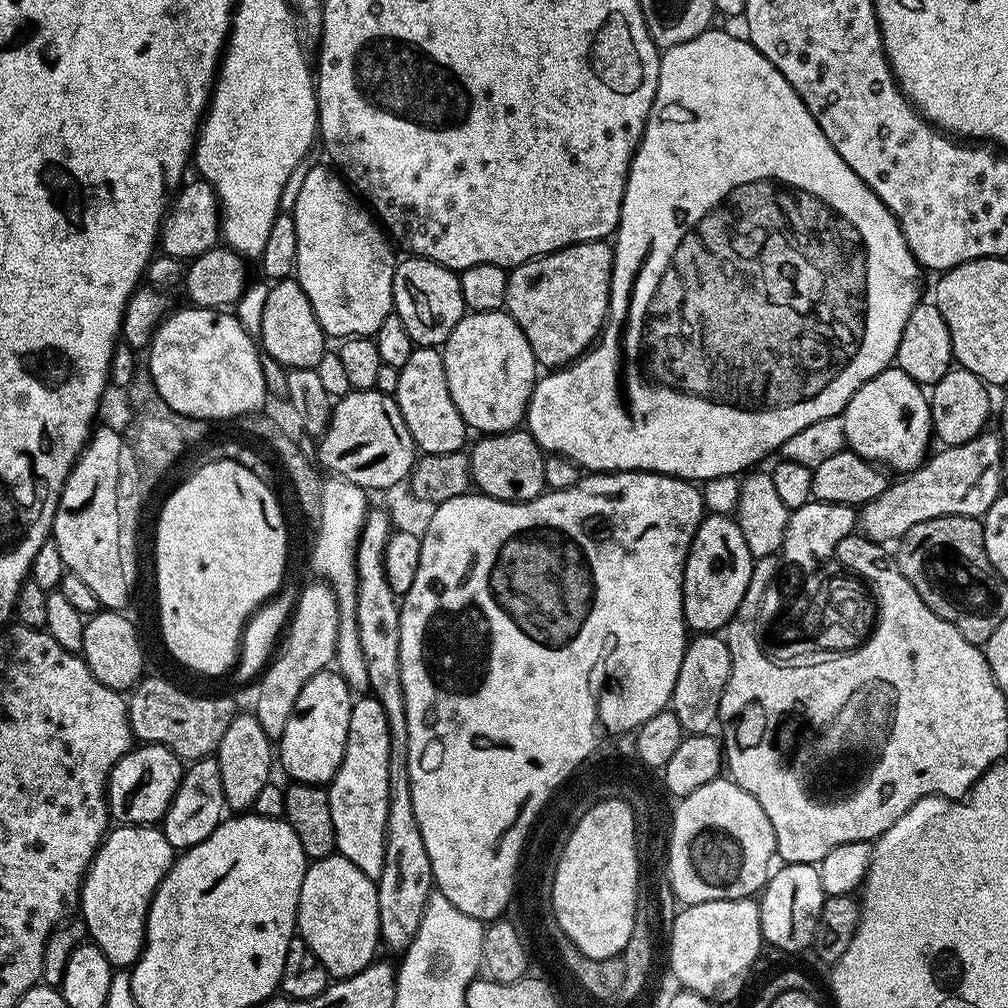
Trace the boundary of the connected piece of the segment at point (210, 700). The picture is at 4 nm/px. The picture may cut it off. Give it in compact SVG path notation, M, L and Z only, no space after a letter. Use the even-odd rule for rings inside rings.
M145 675L135 688L131 689L128 701L128 721L132 727L132 735L137 741L146 744L166 746L181 762L203 760L211 757L222 742L222 734L237 716L238 707L228 696L191 696L180 688L175 688L168 680L160 676Z

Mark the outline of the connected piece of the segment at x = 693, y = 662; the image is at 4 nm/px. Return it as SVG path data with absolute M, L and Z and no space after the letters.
M696 634L687 641L680 657L678 682L672 684L670 710L688 734L708 734L713 731L720 714L720 703L726 682L730 678L732 659L727 639L720 634Z

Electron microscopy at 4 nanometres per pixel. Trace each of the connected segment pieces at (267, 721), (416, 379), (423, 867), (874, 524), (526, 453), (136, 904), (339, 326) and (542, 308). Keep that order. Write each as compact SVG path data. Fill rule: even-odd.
M315 582L299 593L296 607L290 617L290 623L282 636L282 643L275 653L274 659L263 669L259 677L260 685L256 688L256 708L254 714L268 735L269 740L279 741L281 734L286 730L286 722L290 722L290 714L294 714L294 702L298 702L298 694L302 694L302 686L314 678L314 674L325 671L336 659L336 639L338 638L338 606L331 588L323 582Z
M413 347L406 366L402 366L399 370L398 390L394 399L417 449L430 455L461 451L465 447L464 439L470 436L470 429L465 424L462 414L458 414L454 398L450 398L443 351L439 347Z
M369 507L364 529L356 547L356 577L358 578L358 639L366 658L366 678L371 695L382 702L390 730L390 766L388 767L388 813L384 831L384 861L382 874L376 880L378 910L380 911L380 938L383 947L393 948L396 954L410 946L428 897L434 891L432 859L426 854L418 818L414 818L414 798L410 798L410 766L408 765L408 723L406 702L400 685L400 605L401 601L386 582L386 542L392 537L392 520L383 507Z
M985 430L975 440L965 444L953 444L939 449L941 452L929 455L920 467L907 473L897 482L889 483L888 489L869 504L863 505L858 512L858 528L869 540L877 542L899 541L911 528L918 526L918 522L930 522L930 518L943 516L974 516L983 517L990 510L990 506L1002 495L1002 454L1006 450L1000 443L1000 437L995 431Z
M513 430L510 432L497 432L495 434L484 434L479 437L480 440L473 446L472 450L467 453L468 455L468 471L471 473L471 483L474 485L477 493L489 496L495 500L505 500L511 504L521 504L527 500L535 500L537 496L545 491L546 485L544 483L544 457L546 455L543 448L538 446L538 442L526 430Z
M147 824L113 827L96 851L80 886L79 915L91 943L99 946L117 969L127 969L140 957L152 896L172 868L173 859L174 849L166 842L163 831Z
M309 167L298 202L290 213L294 218L294 230L298 230L294 278L302 290L306 290L306 298L310 298L310 306L314 306L314 314L329 337L371 337L378 326L382 326L382 318L393 315L392 287L398 256L392 253L393 245L373 213L357 199L349 185L331 167L328 168Z
M591 240L535 256L508 272L504 308L526 334L541 369L563 368L597 343L608 319L613 251L608 240Z

